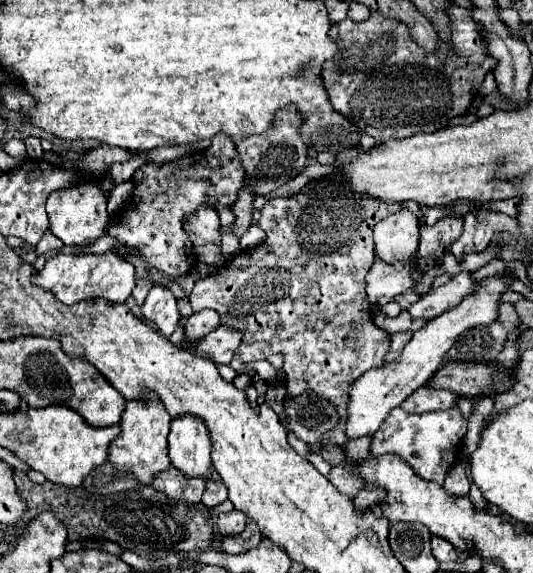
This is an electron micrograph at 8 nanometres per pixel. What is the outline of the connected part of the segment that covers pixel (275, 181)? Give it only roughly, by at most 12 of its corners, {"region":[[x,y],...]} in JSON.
{"region":[[301,113],[237,143],[251,191],[273,195],[305,169]]}

